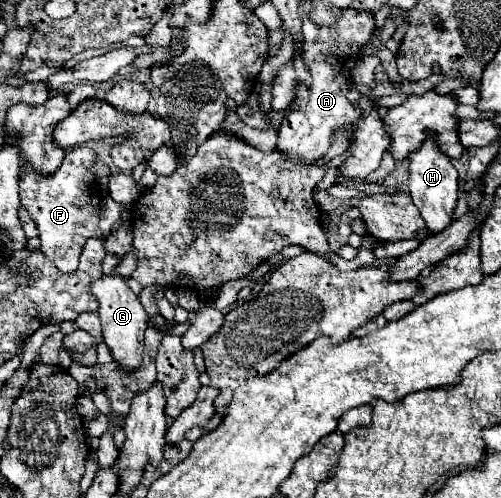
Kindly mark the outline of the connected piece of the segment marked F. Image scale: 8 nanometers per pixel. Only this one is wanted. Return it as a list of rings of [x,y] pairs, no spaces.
[[[79,145],[65,153],[63,165],[57,169],[55,175],[43,177],[31,169],[23,169],[23,175],[19,179],[21,207],[37,223],[41,239],[39,249],[61,273],[75,273],[85,241],[91,237],[101,237],[101,193],[99,189],[93,189],[95,177],[89,171],[93,163],[95,151],[91,151],[85,145]]]

